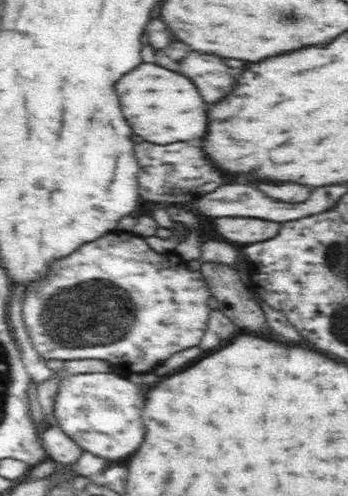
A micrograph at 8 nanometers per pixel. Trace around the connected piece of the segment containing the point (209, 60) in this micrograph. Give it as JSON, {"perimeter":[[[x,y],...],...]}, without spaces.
{"perimeter":[[[191,51],[179,66],[181,74],[200,88],[200,96],[204,96],[204,100],[210,104],[218,102],[234,88],[234,76],[228,73],[228,67],[221,58],[214,54]]]}

